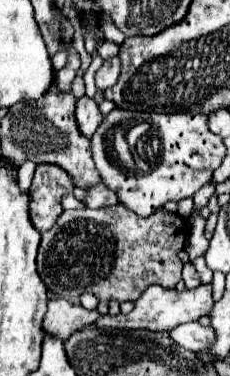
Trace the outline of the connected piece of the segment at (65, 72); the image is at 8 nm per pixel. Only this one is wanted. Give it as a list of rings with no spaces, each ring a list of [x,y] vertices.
[[[71,49],[71,59],[69,59],[69,63],[67,63],[61,71],[57,71],[59,91],[71,91],[71,83],[73,83],[73,79],[75,79],[75,73],[77,73],[79,65],[81,65],[79,55],[77,55],[75,49]]]

